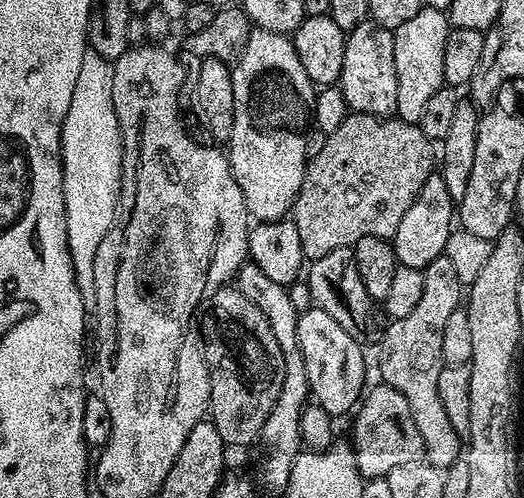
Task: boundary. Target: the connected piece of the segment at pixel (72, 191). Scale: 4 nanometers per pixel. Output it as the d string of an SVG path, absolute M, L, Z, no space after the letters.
M87 51L83 55L83 63L79 67L79 80L75 82L75 91L71 91L71 107L67 107L67 119L63 119L63 131L61 132L61 170L63 171L63 203L65 204L65 214L67 215L67 247L71 255L71 263L75 271L75 287L79 287L79 295L83 299L86 307L92 307L95 303L95 282L93 279L94 260L99 248L99 243L103 239L103 235L107 235L107 231L111 231L111 227L118 220L117 200L119 199L119 191L121 190L121 175L123 166L121 161L126 160L125 153L121 150L121 128L119 127L119 119L115 115L115 103L111 99L111 87L113 86L113 67L112 64L103 55Z

